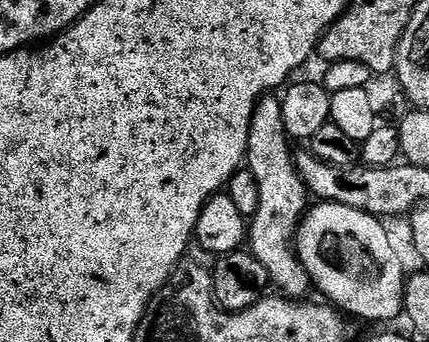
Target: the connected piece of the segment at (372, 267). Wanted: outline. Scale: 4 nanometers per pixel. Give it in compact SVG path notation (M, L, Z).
M320 201L314 206L307 210L296 236L298 259L309 273L311 280L327 295L325 298L347 316L355 320L367 319L370 323L382 323L378 325L393 324L390 322L397 315L399 318L405 308L406 274L389 243L390 235L385 231L383 222L375 215L336 202Z

